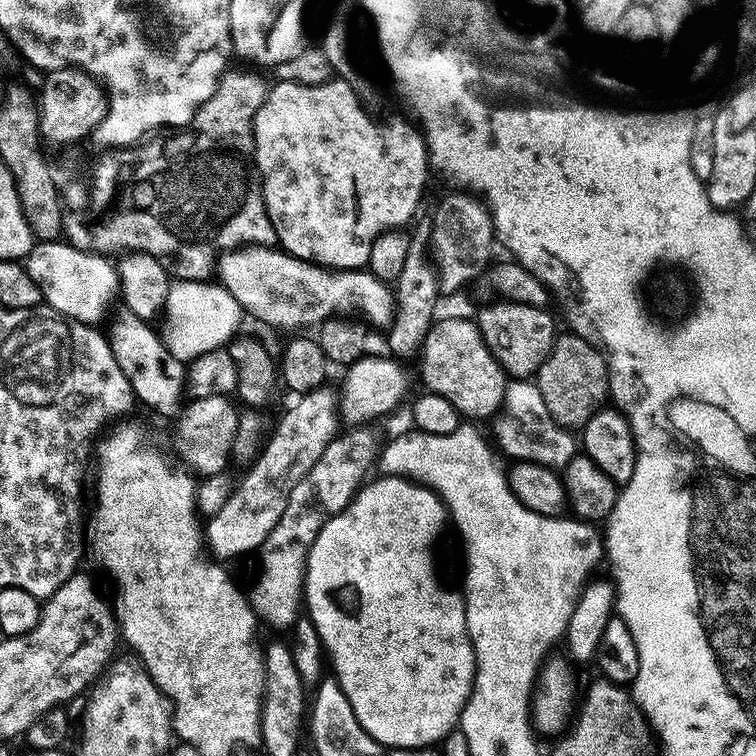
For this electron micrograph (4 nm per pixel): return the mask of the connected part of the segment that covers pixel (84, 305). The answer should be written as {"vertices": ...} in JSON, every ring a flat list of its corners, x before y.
{"vertices":[[39,241,24,259,30,278,39,286,45,305,69,320,99,325,112,303,121,295,118,268,109,257,84,252,67,241]]}

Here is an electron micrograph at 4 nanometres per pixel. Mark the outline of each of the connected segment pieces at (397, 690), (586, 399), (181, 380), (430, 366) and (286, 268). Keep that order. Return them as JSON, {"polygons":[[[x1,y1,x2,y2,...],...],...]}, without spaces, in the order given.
{"polygons":[[[380,476,375,479,369,479,338,515,329,516,318,538,314,538,308,551,308,567,304,569,302,600,306,605,306,616,308,612,313,626,316,627,317,638,324,643,324,648,328,651,328,660,336,671,333,672,334,679,342,686,342,694,346,694,346,702,350,702,354,718,358,718,366,734,373,736,387,749,431,749,439,745,444,736,459,725,462,710,472,693,472,683,476,673,476,659,466,626,464,597,459,591,451,592,436,573,436,539,443,534,444,524,446,528,450,517,440,497,432,489,425,488,423,484,403,476]],[[575,334,557,335,546,362,536,372,534,383,546,402,546,410,563,428,579,429,587,420,605,407,609,399,608,362,605,353,591,339]],[[127,310,121,313,113,322,112,330,108,330,106,335,110,350,114,354,114,362,118,362,118,370,126,374,126,382,130,382,133,397,139,403,141,400,150,411,157,412,160,416,179,417,186,400,185,361,170,354,161,333,157,329,155,332,149,321,138,318]],[[437,319,426,334,419,360,420,376,425,384,423,387,446,398,450,406,459,410,461,417,481,422,487,416,495,417,503,409,509,377,486,346,475,319]],[[249,246,239,248,234,252,226,252,218,261,218,280,224,285,224,289,230,294,234,294,234,302,242,306,249,317,253,316,256,320,261,320,264,324,269,324,272,328,300,328,296,330,312,330,317,326,324,324,325,321,331,321,333,318,352,318,348,316,361,316,364,320,369,320,376,328,387,329,396,315,396,297,393,289,385,281,373,276,367,270,329,270,321,268,319,265,310,264,305,260,299,260,297,256,291,256,289,252,277,250,272,246]]]}

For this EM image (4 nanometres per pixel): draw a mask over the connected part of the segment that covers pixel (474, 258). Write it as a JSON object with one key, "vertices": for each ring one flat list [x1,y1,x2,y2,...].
{"vertices":[[452,190,449,196,440,200,436,214,431,215,432,238,430,255,440,278,441,293,456,292,467,286,471,280,489,271,492,260,492,244,497,243,496,231,492,225,492,214,483,199,464,190]]}

